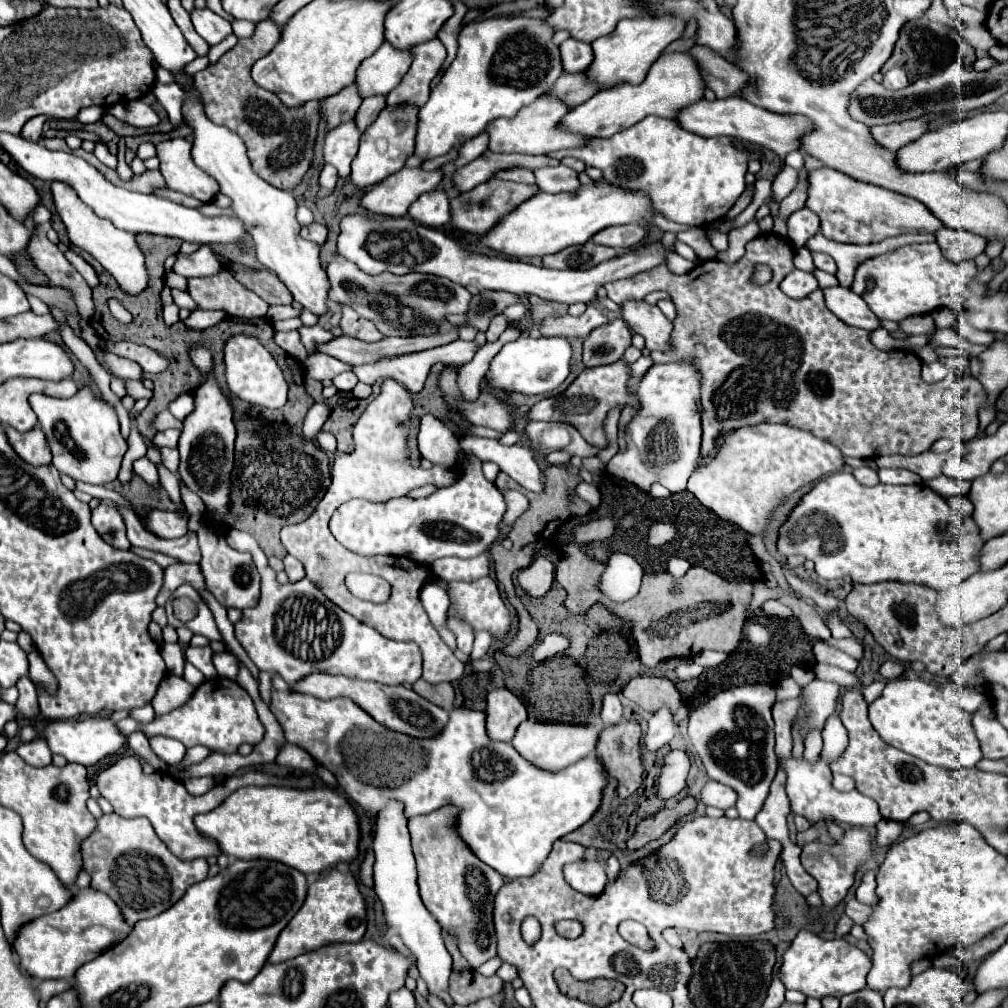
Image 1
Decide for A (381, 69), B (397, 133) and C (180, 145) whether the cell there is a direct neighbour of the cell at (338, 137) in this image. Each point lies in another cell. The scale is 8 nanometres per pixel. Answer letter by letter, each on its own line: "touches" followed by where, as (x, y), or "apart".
A: apart
B: touches (355, 156)
C: apart

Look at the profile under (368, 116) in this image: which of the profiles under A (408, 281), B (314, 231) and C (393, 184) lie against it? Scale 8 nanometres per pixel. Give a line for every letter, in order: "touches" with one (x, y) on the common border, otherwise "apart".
A: apart
B: apart
C: apart

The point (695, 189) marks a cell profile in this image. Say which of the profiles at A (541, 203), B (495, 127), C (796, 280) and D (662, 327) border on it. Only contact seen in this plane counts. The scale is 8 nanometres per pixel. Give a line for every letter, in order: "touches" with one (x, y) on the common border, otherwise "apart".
A: touches (649, 203)
B: touches (568, 147)
C: apart
D: apart

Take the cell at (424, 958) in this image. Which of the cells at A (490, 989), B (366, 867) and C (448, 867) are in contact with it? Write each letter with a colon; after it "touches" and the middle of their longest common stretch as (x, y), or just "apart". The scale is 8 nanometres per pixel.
A: touches (447, 988)
B: touches (373, 866)
C: touches (417, 880)

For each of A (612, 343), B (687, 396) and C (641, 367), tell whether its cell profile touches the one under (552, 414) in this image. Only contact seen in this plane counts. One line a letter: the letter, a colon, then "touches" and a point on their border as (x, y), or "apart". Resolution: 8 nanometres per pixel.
A: touches (604, 364)
B: touches (637, 400)
C: touches (628, 379)

